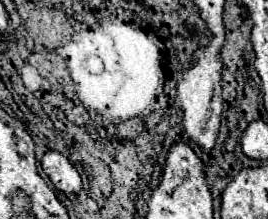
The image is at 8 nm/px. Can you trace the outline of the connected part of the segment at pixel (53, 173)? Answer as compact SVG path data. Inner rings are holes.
M47 151L41 161L41 167L57 191L65 193L67 197L77 195L81 191L81 175L61 153Z

